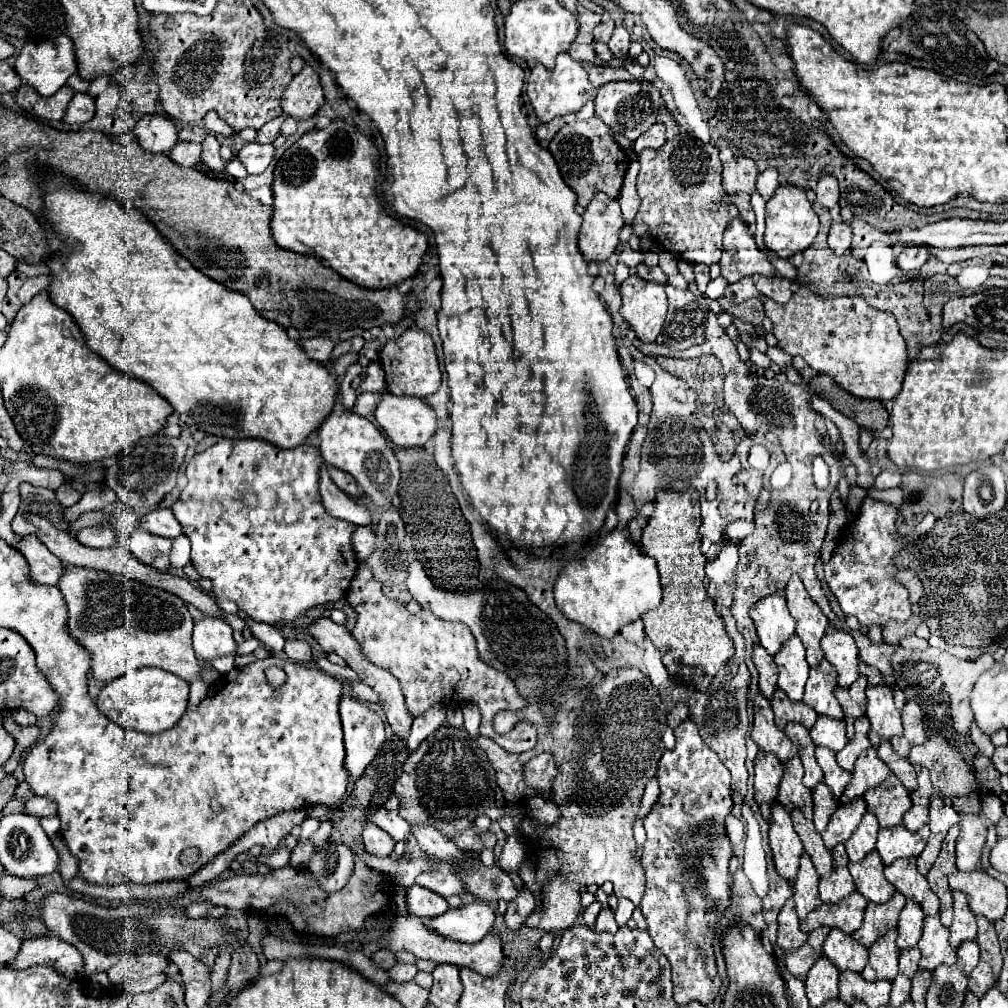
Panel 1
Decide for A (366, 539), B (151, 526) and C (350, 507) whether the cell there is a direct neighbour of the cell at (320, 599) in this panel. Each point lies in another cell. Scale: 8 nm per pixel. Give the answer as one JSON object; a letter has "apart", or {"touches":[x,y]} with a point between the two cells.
{"A":{"touches":[353,546]},"B":{"touches":[177,520]},"C":{"touches":[324,505]}}

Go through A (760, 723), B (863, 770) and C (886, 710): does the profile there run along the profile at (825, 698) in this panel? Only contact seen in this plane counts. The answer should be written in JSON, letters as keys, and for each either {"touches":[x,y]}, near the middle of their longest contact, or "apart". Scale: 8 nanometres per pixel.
{"A":"apart","B":"apart","C":"apart"}

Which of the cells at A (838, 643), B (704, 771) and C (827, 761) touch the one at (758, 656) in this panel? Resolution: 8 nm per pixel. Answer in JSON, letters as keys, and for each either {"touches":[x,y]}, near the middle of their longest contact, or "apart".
{"A":"apart","B":"apart","C":"apart"}

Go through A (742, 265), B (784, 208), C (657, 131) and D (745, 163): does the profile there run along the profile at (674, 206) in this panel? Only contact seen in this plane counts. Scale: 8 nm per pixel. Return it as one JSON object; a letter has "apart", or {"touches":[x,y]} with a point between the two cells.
{"A":{"touches":[722,236]},"B":"apart","C":{"touches":[654,149]},"D":{"touches":[722,180]}}

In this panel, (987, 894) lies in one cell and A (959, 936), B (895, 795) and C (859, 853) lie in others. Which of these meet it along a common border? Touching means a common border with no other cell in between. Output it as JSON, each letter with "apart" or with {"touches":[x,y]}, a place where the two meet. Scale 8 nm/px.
{"A":{"touches":[966,899]},"B":"apart","C":"apart"}

